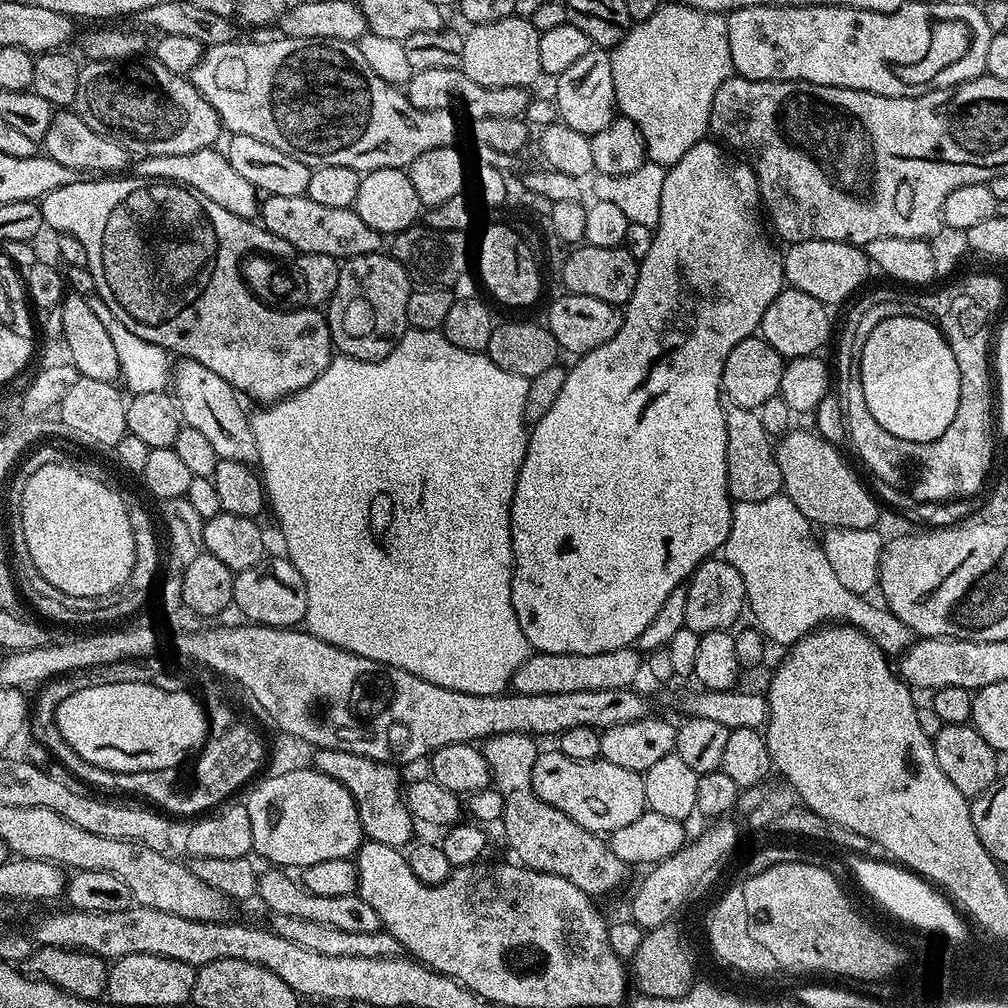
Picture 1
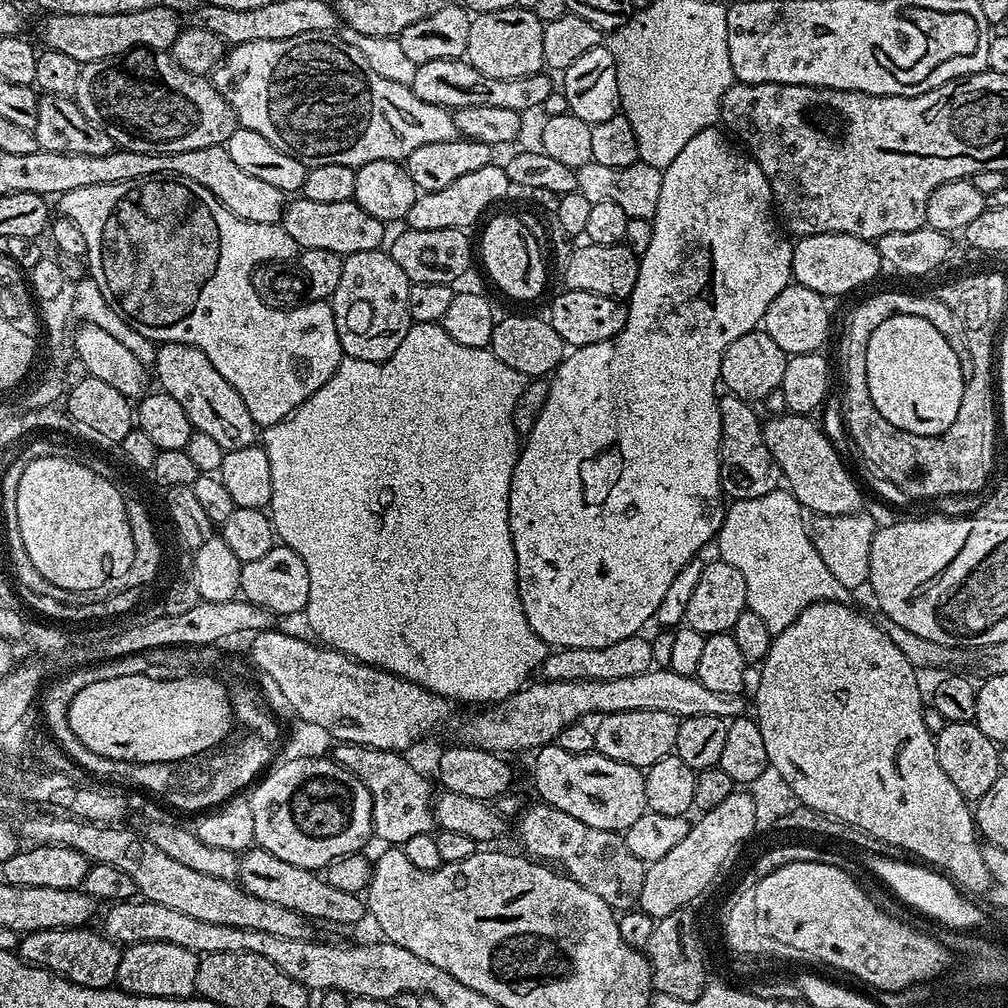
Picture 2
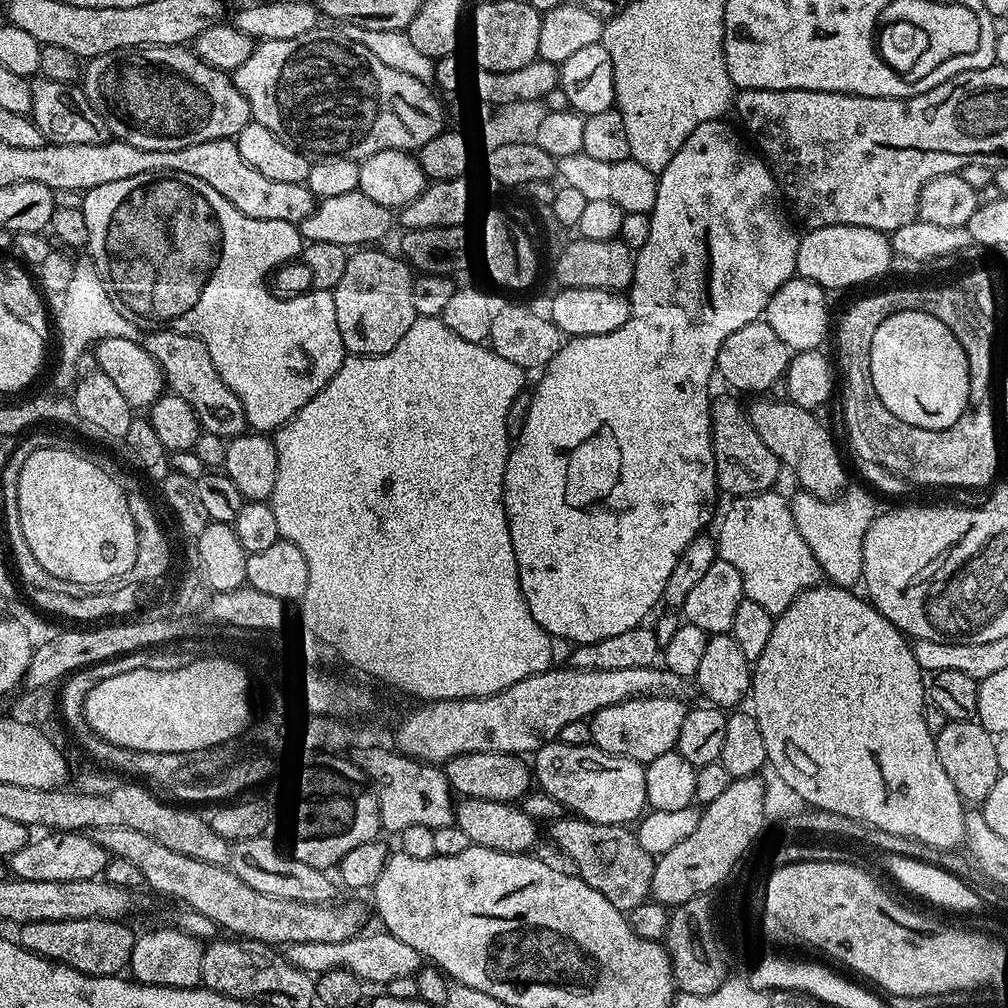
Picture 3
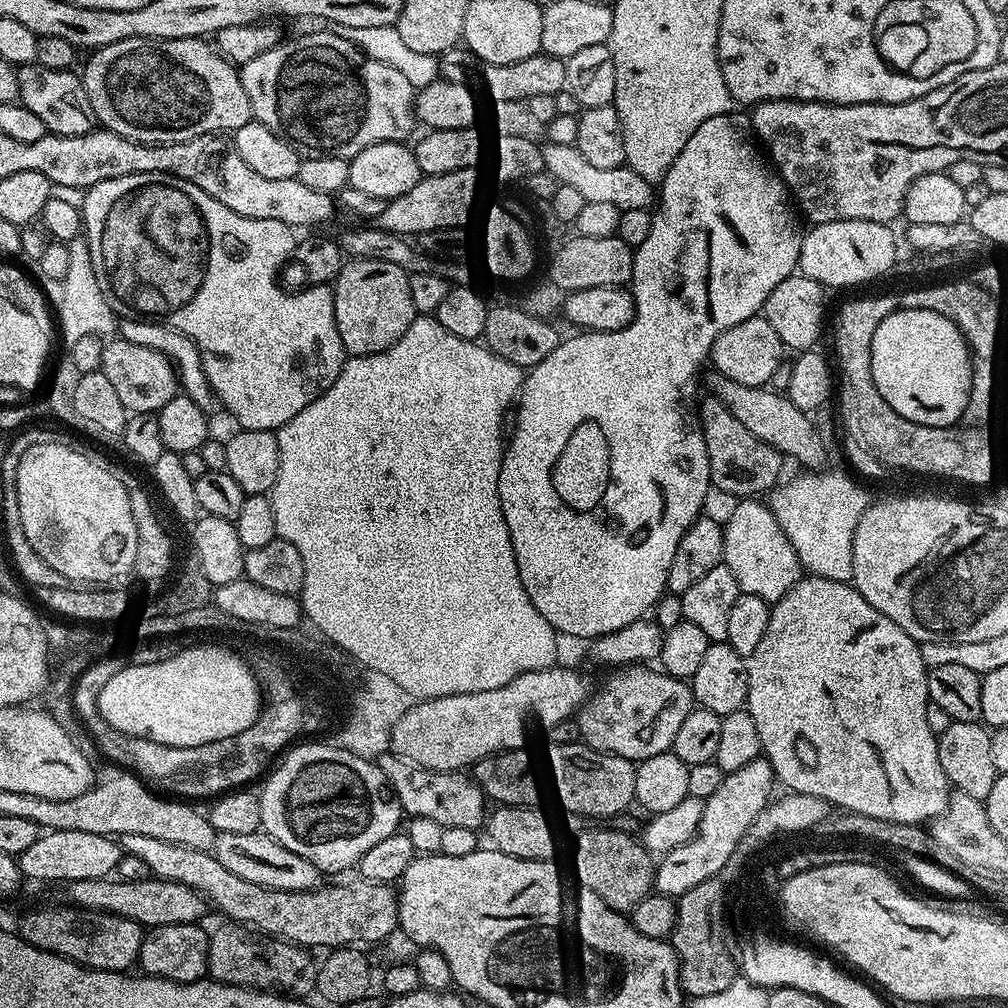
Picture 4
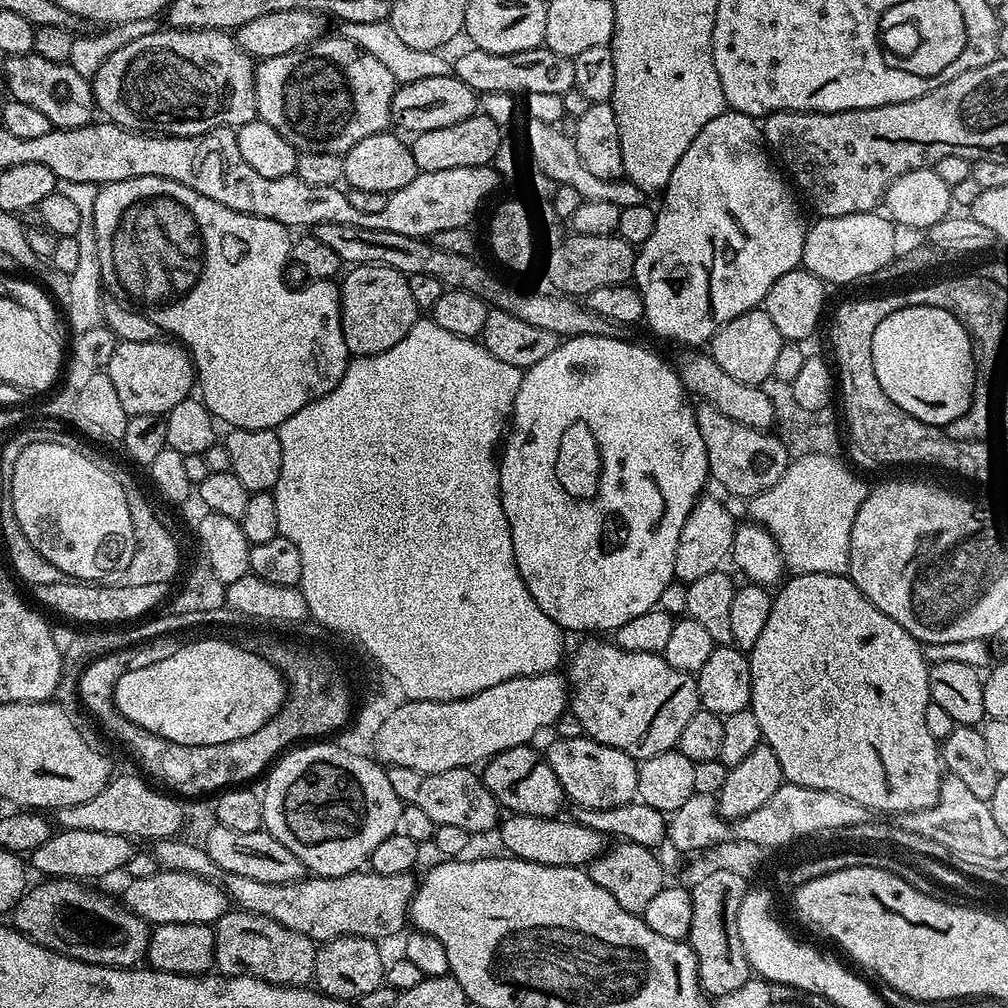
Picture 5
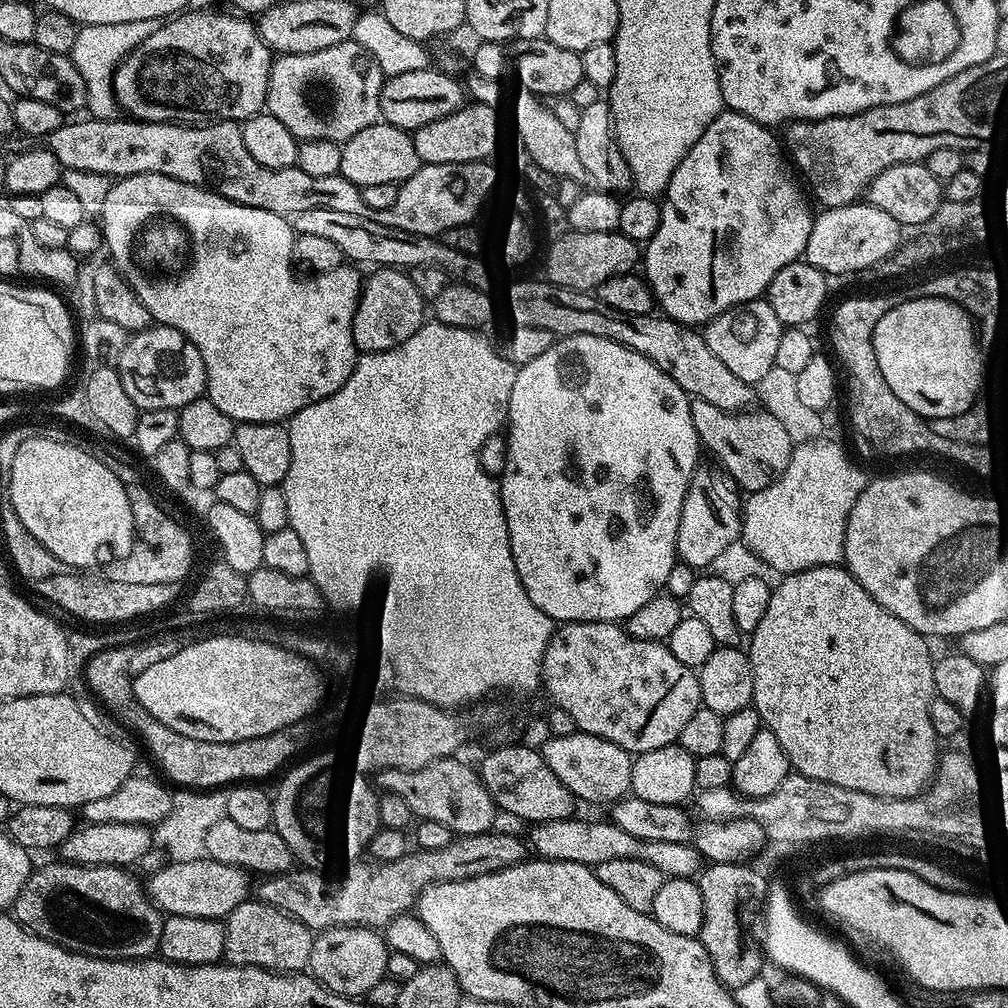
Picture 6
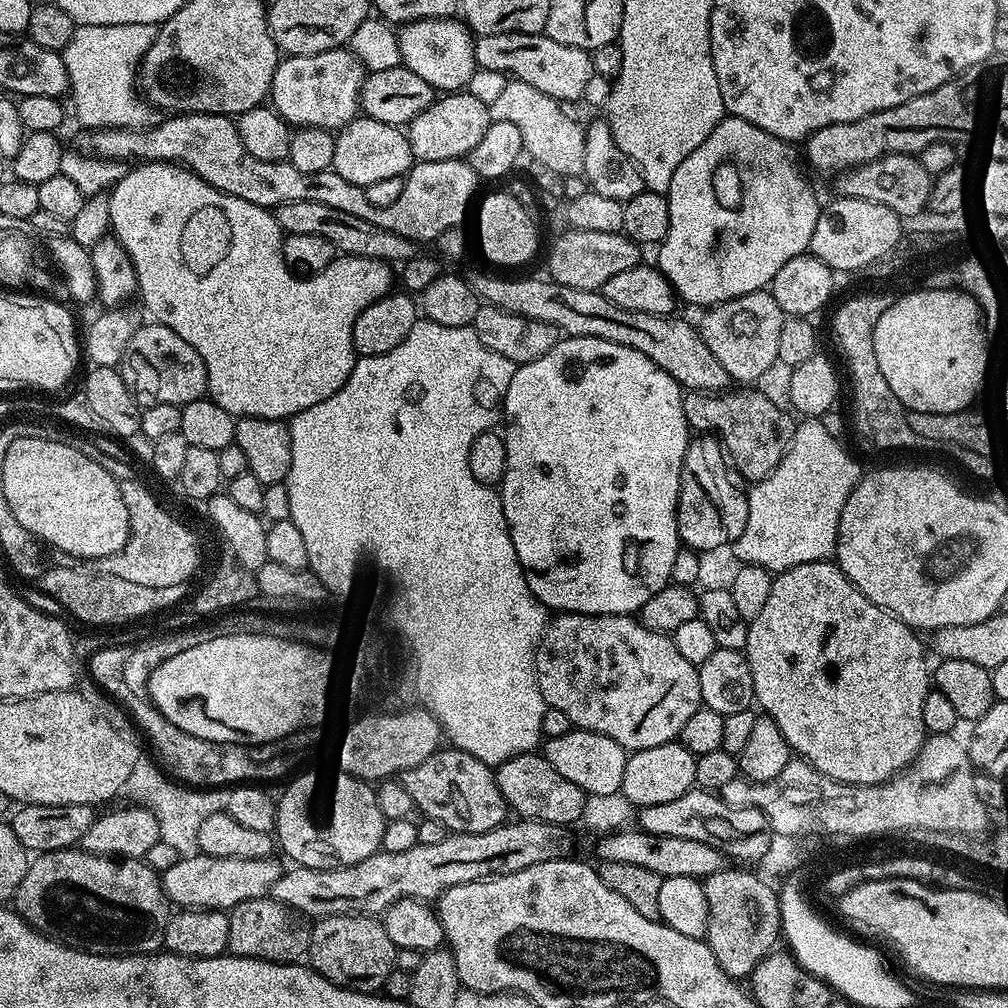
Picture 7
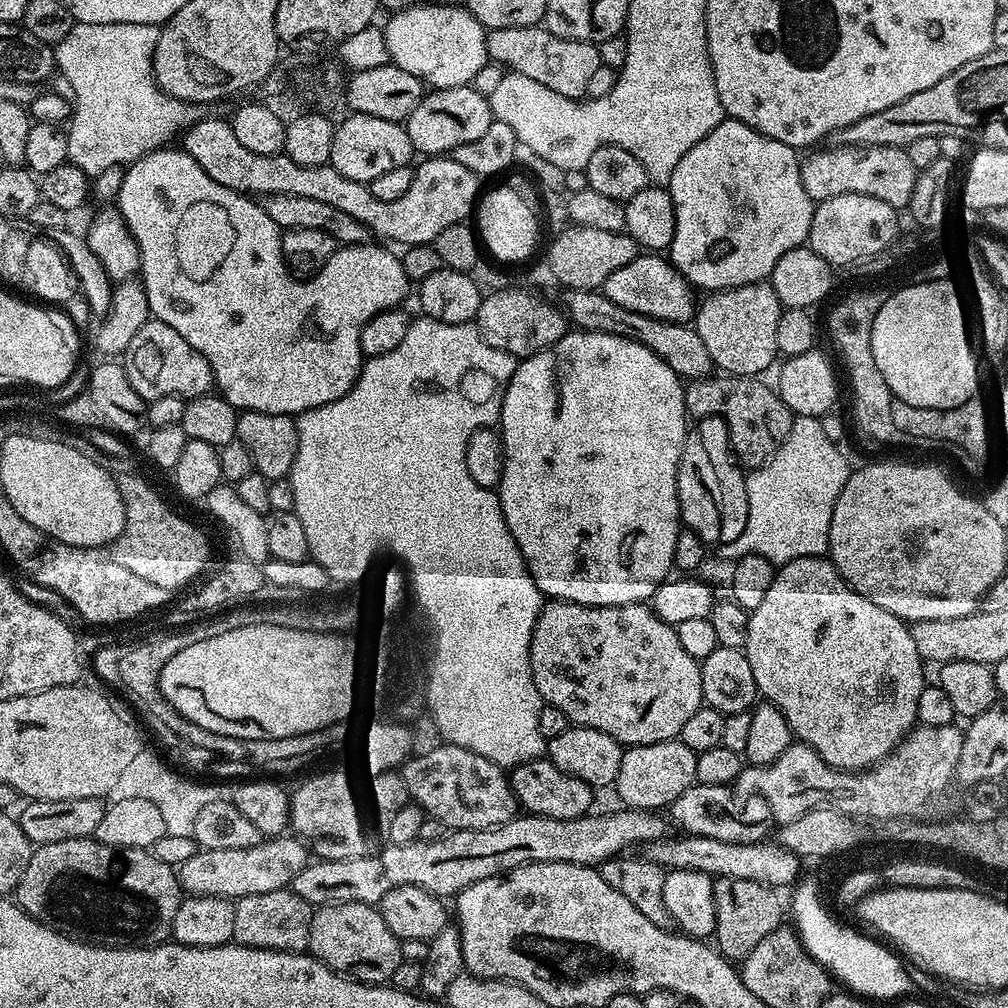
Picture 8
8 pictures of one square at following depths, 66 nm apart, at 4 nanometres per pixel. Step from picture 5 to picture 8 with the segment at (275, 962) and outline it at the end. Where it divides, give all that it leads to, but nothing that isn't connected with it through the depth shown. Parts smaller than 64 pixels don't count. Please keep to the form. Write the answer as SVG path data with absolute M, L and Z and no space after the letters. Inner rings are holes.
M287 887L264 894L250 894L234 903L234 934L232 940L247 948L278 950L279 952L308 952L313 905Z

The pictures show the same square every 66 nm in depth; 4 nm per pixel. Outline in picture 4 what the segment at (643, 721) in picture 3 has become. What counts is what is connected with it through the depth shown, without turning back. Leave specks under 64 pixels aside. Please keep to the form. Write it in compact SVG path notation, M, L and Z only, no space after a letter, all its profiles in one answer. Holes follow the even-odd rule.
M629 666L611 675L612 681L597 696L596 693L589 695L578 713L583 743L599 752L633 762L669 751L686 714L693 710L691 687L652 666Z

